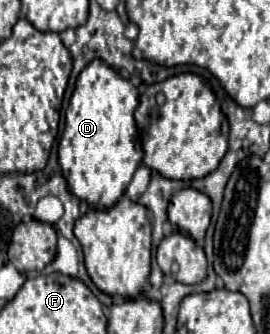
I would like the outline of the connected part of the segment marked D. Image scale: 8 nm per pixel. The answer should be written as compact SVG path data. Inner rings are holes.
M93 59L77 77L75 91L65 111L65 129L59 141L59 163L71 193L95 209L113 207L125 193L135 169L141 165L143 151L135 127L135 107L139 105L137 87L119 71Z

